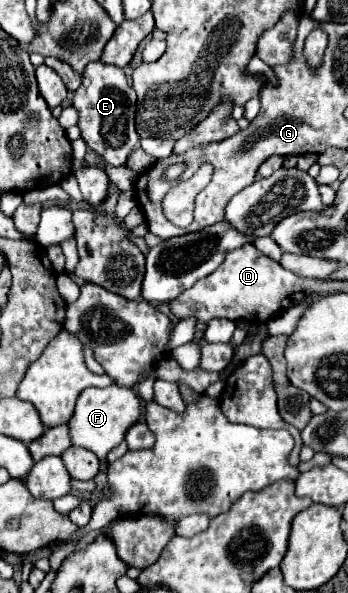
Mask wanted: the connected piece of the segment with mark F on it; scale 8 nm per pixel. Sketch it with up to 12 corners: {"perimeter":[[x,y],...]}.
{"perimeter":[[86,388],[72,444],[107,464],[142,414],[132,388]]}

